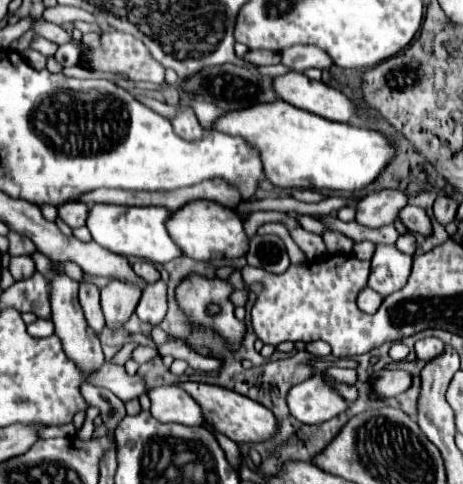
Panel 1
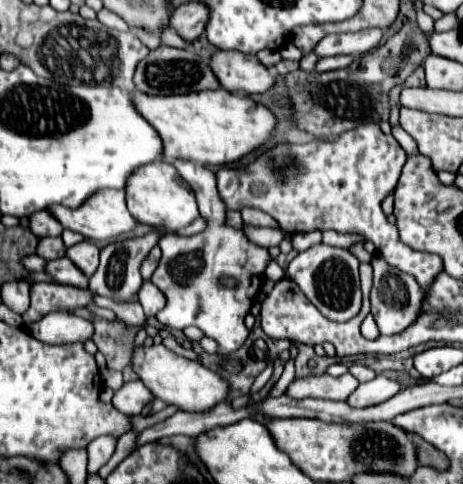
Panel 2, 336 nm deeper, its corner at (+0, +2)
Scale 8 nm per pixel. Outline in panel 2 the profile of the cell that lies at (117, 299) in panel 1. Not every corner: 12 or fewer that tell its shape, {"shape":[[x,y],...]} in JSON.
{"shape":[[159,235],[109,243],[89,289],[129,301]]}

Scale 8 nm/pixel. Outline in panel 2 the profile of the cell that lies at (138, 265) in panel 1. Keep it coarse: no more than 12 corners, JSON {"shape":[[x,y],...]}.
{"shape":[[153,247],[141,263],[143,279],[151,279],[159,265],[161,249]]}

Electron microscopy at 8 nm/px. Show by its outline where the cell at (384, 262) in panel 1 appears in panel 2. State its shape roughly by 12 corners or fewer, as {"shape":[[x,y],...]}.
{"shape":[[373,261],[371,315],[381,335],[409,327],[421,309],[417,279]]}

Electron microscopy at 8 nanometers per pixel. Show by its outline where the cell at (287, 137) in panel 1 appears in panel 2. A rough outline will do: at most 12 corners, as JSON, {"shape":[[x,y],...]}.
{"shape":[[225,89],[135,93],[165,159],[231,165],[277,117]]}

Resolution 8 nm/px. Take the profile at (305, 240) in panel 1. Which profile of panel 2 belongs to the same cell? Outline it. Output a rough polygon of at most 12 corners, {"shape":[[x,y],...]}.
{"shape":[[313,245],[287,267],[331,321],[361,309],[359,261]]}

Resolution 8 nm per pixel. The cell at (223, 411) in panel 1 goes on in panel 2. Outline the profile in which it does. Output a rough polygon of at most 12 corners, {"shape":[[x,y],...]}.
{"shape":[[163,345],[135,347],[133,369],[187,413],[229,403],[229,381]]}

